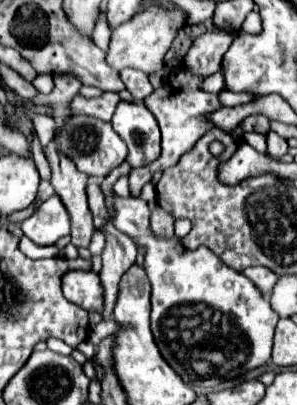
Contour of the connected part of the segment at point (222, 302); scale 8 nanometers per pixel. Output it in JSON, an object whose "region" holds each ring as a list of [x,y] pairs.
{"region":[[[114,194],[114,216],[112,222],[116,228],[136,240],[136,244],[146,246],[146,260],[144,270],[152,286],[152,312],[150,312],[150,328],[154,334],[154,340],[160,348],[160,354],[164,360],[172,366],[172,370],[178,372],[178,376],[192,386],[200,388],[212,388],[218,386],[222,380],[238,378],[240,374],[254,370],[258,366],[264,366],[270,360],[272,352],[272,336],[278,322],[276,312],[272,312],[268,296],[260,294],[254,284],[242,274],[232,268],[228,268],[214,252],[210,252],[206,246],[200,246],[198,250],[186,250],[178,238],[164,240],[154,238],[150,232],[148,220],[150,210],[144,200],[140,198],[120,198]]]}

